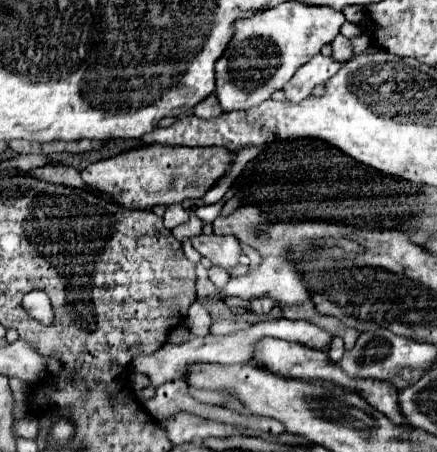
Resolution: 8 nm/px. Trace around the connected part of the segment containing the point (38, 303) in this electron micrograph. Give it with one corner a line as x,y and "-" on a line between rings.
27,292
23,296
23,308
29,316
33,316
33,320
41,322
41,324
53,324
53,310
51,310
51,302
47,298
45,292

